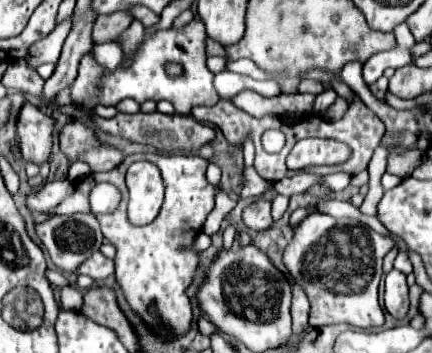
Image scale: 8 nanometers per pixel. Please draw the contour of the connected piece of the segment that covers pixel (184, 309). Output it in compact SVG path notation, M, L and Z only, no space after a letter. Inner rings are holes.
M133 154L127 156L119 168L105 172L105 174L89 174L85 180L75 184L75 192L63 200L51 214L77 214L77 212L91 212L89 208L89 192L97 182L111 182L121 190L121 206L113 214L95 214L95 218L101 224L103 236L117 246L115 256L115 278L125 294L125 300L133 312L139 314L139 318L153 330L153 324L145 320L145 308L155 302L161 318L171 318L171 328L177 328L177 336L185 336L191 328L193 310L191 300L187 296L187 288L191 286L195 272L199 268L199 254L195 250L189 250L195 242L197 234L201 232L201 226L209 212L215 208L215 188L207 182L205 170L209 162L197 154ZM137 160L149 160L156 162L160 168L163 182L165 182L165 202L157 218L146 228L137 228L130 225L127 217L127 205L129 200L128 190L125 184L125 175L129 166Z

